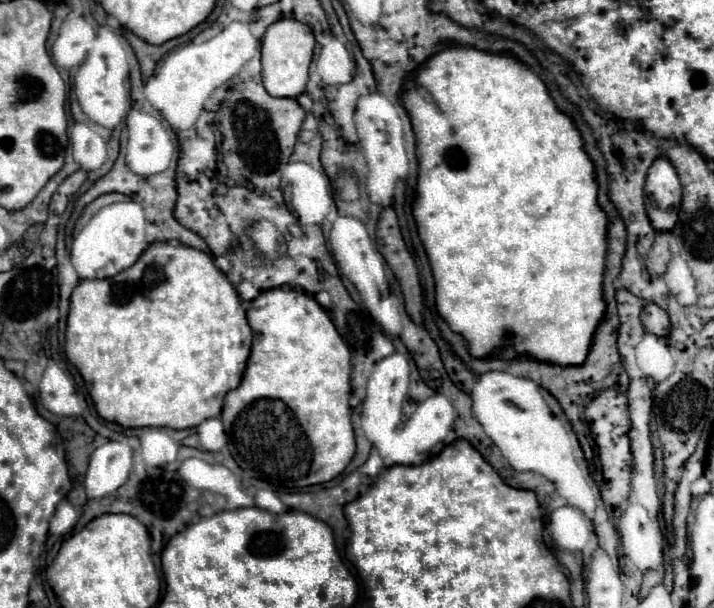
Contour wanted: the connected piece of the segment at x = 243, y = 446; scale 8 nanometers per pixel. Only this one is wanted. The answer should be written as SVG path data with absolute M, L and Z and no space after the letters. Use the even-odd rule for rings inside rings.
M272 288L272 290L260 292L260 296L250 302L250 308L246 310L246 316L248 316L250 328L256 334L254 342L252 342L252 354L248 358L248 364L246 364L244 378L242 378L240 386L226 394L222 416L220 416L230 442L234 440L234 446L238 446L238 448L232 448L234 450L234 452L230 452L232 458L236 460L236 464L248 476L260 478L264 482L272 482L274 488L304 488L304 486L322 484L322 482L328 482L328 480L336 478L348 466L348 462L352 460L354 450L356 450L354 430L352 430L352 422L350 422L350 404L348 404L348 398L350 398L350 382L348 380L350 380L350 368L352 368L348 346L344 344L344 340L336 332L329 313L322 306L318 306L318 302L310 294L298 292L294 288Z

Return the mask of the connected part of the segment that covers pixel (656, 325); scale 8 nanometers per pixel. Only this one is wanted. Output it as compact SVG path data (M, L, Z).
M652 302L646 304L640 318L642 318L642 324L644 324L646 332L656 334L656 336L668 336L668 332L670 332L670 318L660 306L656 306Z

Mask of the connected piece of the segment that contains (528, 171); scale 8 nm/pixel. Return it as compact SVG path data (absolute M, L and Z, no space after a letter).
M450 44L440 50L432 60L420 66L412 76L408 76L402 104L410 112L412 126L416 132L416 156L420 164L418 172L418 198L414 202L414 218L418 224L418 234L424 242L434 282L436 282L436 310L450 324L454 332L460 332L470 346L472 356L488 356L492 348L514 348L518 354L528 352L538 360L548 360L552 364L582 364L588 356L588 344L592 342L592 332L596 324L604 318L602 300L602 272L606 254L606 214L596 202L598 184L594 178L594 166L588 154L582 150L582 136L574 128L572 120L556 110L544 82L522 62L510 56L486 54L476 48L464 48Z

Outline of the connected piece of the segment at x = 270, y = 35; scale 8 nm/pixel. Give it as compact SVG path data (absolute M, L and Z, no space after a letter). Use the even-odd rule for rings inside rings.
M282 18L268 26L262 38L262 82L270 96L296 98L304 92L314 46L316 40L312 30L306 24L300 24L298 20Z

